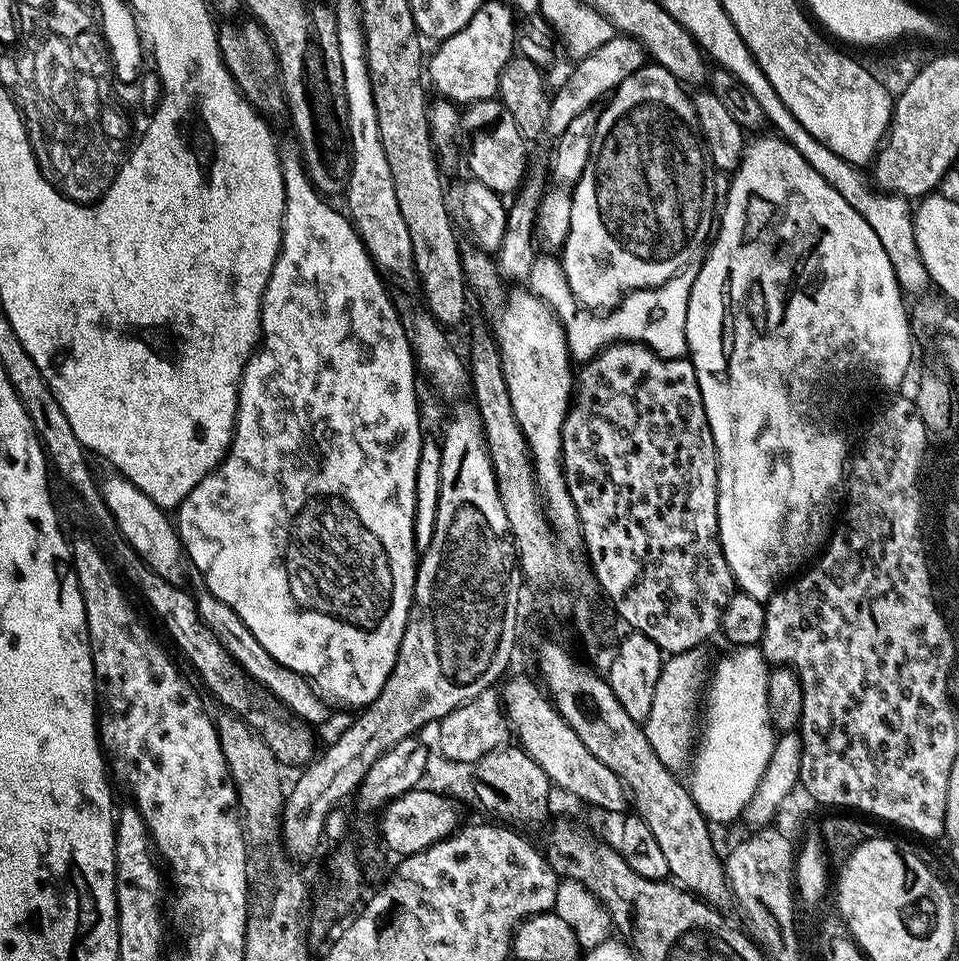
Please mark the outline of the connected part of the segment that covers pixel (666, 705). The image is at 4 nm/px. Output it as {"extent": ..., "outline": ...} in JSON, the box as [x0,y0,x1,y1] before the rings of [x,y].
{"extent":[644,648,707,772],"outline":[[[699,648],[688,652],[673,653],[663,661],[658,682],[655,684],[654,698],[651,700],[650,714],[644,721],[645,735],[656,752],[656,756],[667,769],[673,772],[680,772],[683,767],[685,769],[692,756],[690,708],[706,676],[707,666],[703,652],[704,650]]]}

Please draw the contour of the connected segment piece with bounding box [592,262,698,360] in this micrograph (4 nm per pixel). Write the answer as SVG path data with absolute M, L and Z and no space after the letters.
M689 262L665 284L627 293L624 299L607 314L597 315L600 317L592 324L593 342L596 346L604 346L609 342L631 342L643 344L645 348L649 348L651 352L663 356L666 360L683 357L688 350L684 333L686 306L697 271L697 265Z

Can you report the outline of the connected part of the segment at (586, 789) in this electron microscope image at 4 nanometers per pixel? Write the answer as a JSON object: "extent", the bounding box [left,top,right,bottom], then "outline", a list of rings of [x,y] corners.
{"extent":[500,676,628,813],"outline":[[[522,676],[508,681],[500,690],[500,704],[515,739],[518,738],[519,747],[538,762],[555,787],[557,785],[578,799],[608,812],[623,813],[626,810],[628,793],[624,783],[586,749],[538,684],[536,686]]]}

